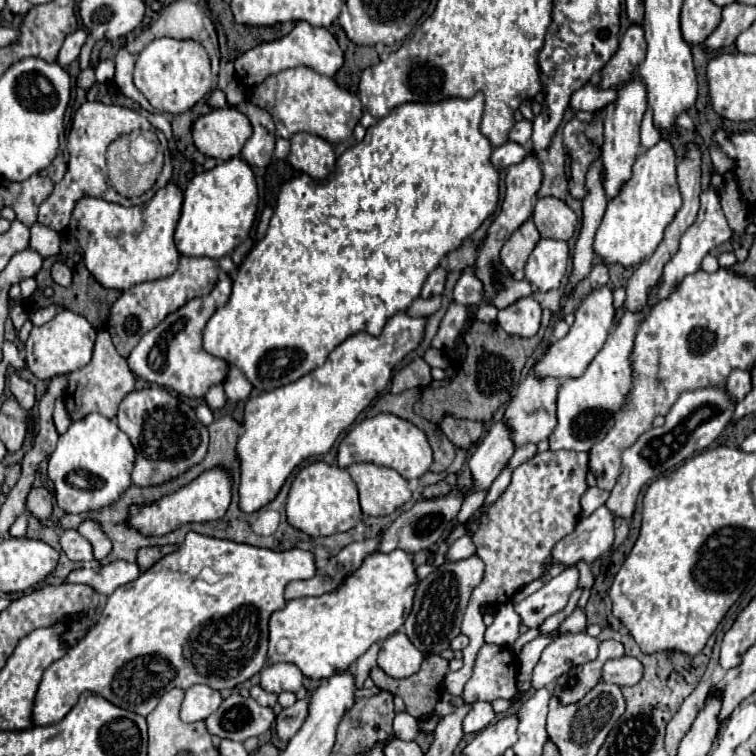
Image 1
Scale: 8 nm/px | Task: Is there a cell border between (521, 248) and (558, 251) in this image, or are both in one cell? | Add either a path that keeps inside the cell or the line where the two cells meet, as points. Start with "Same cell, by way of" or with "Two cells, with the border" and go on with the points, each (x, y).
Two cells, with the border (524, 280), (524, 268), (527, 259), (542, 238)

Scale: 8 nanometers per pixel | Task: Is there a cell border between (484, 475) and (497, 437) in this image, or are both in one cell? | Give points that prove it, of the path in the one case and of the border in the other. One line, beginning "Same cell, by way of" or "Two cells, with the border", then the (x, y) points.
Same cell, by way of (489, 456)

